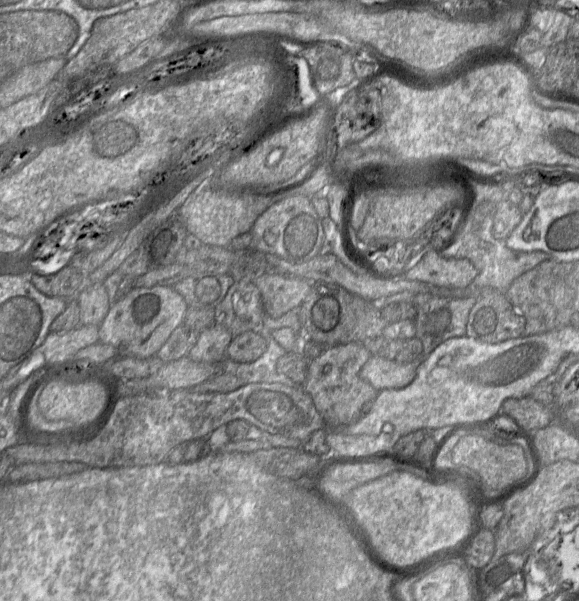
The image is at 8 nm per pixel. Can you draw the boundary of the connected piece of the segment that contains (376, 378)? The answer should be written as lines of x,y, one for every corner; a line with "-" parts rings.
371,356
363,365
360,377
377,391
401,389
416,377
421,359
409,363
398,363
383,356

